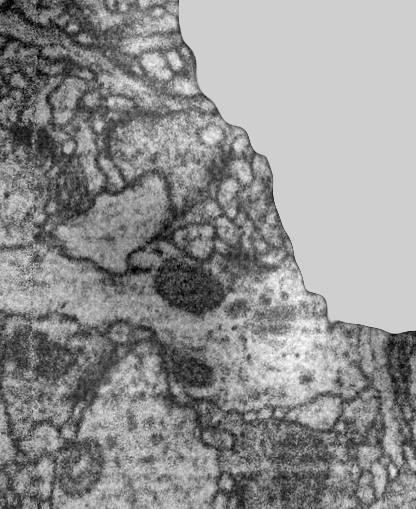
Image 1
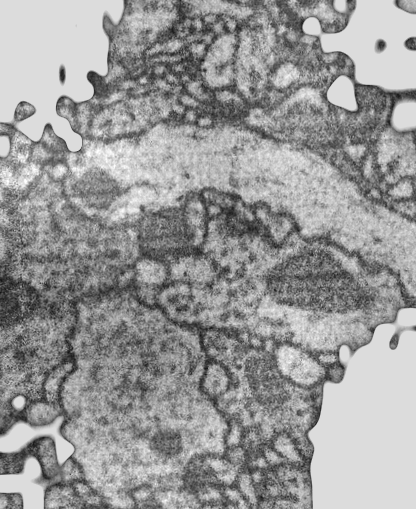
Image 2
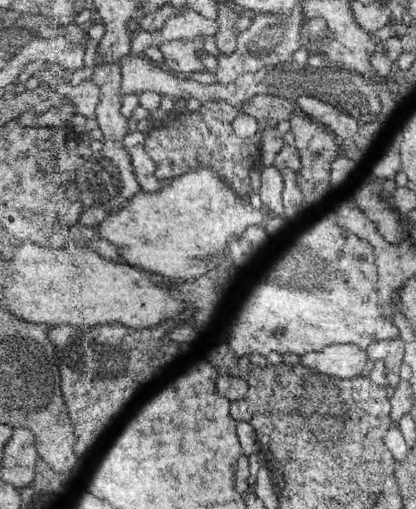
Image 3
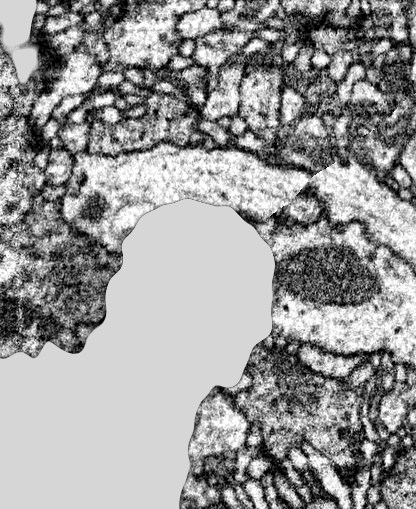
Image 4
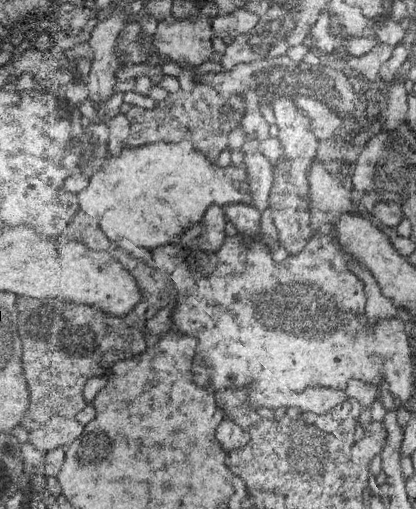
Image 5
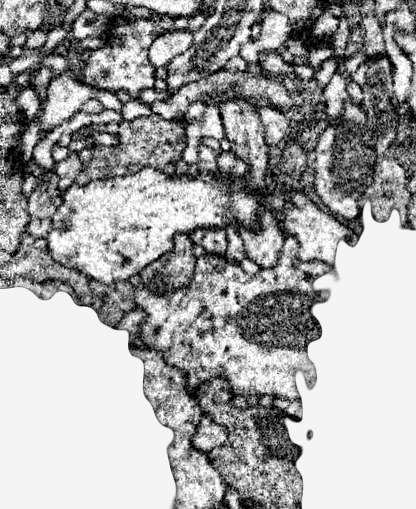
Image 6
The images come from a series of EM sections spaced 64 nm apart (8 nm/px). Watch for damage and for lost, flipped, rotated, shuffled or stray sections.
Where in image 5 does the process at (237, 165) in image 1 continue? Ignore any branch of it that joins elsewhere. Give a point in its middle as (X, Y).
(273, 150)

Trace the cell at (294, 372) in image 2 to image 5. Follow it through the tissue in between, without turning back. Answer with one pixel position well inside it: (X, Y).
(319, 402)

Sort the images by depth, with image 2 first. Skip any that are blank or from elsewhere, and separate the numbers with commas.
2, 4, 6, 5, 3, 1

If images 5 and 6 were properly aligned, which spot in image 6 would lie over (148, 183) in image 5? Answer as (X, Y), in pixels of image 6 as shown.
(110, 216)

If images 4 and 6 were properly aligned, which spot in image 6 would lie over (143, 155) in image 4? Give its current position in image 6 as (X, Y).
(129, 183)

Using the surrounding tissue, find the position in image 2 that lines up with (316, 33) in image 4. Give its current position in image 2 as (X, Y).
(310, 6)

